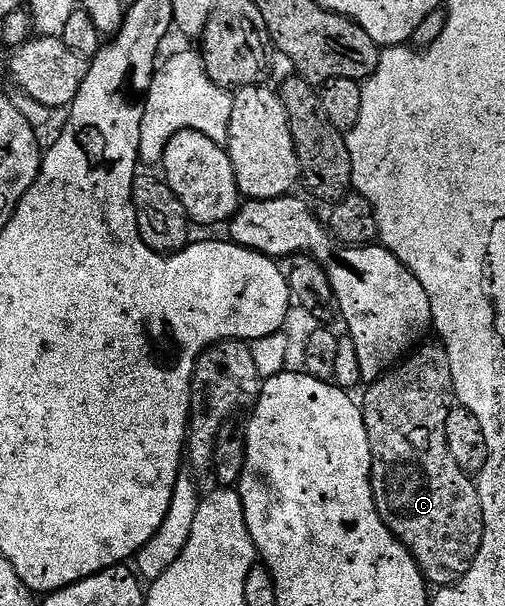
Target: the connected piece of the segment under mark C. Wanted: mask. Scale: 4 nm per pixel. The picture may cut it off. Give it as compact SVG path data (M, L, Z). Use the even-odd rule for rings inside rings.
M434 344L435 346L425 345L420 345L414 353L404 357L398 365L387 371L383 377L370 383L366 387L367 395L364 396L363 402L361 398L361 409L367 435L369 436L369 448L371 449L371 491L373 492L373 500L377 504L377 512L381 516L381 520L389 528L389 532L393 532L395 539L413 555L415 562L419 566L419 571L422 572L423 577L427 579L428 583L432 587L442 588L458 582L459 579L465 576L465 572L473 564L473 560L481 548L481 540L483 539L483 513L481 512L478 485L465 472L461 472L461 468L457 468L457 460L453 460L453 456L449 452L447 437L445 436L445 420L449 416L451 409L453 409L453 403L456 401L453 372L449 368L449 356L442 344Z

